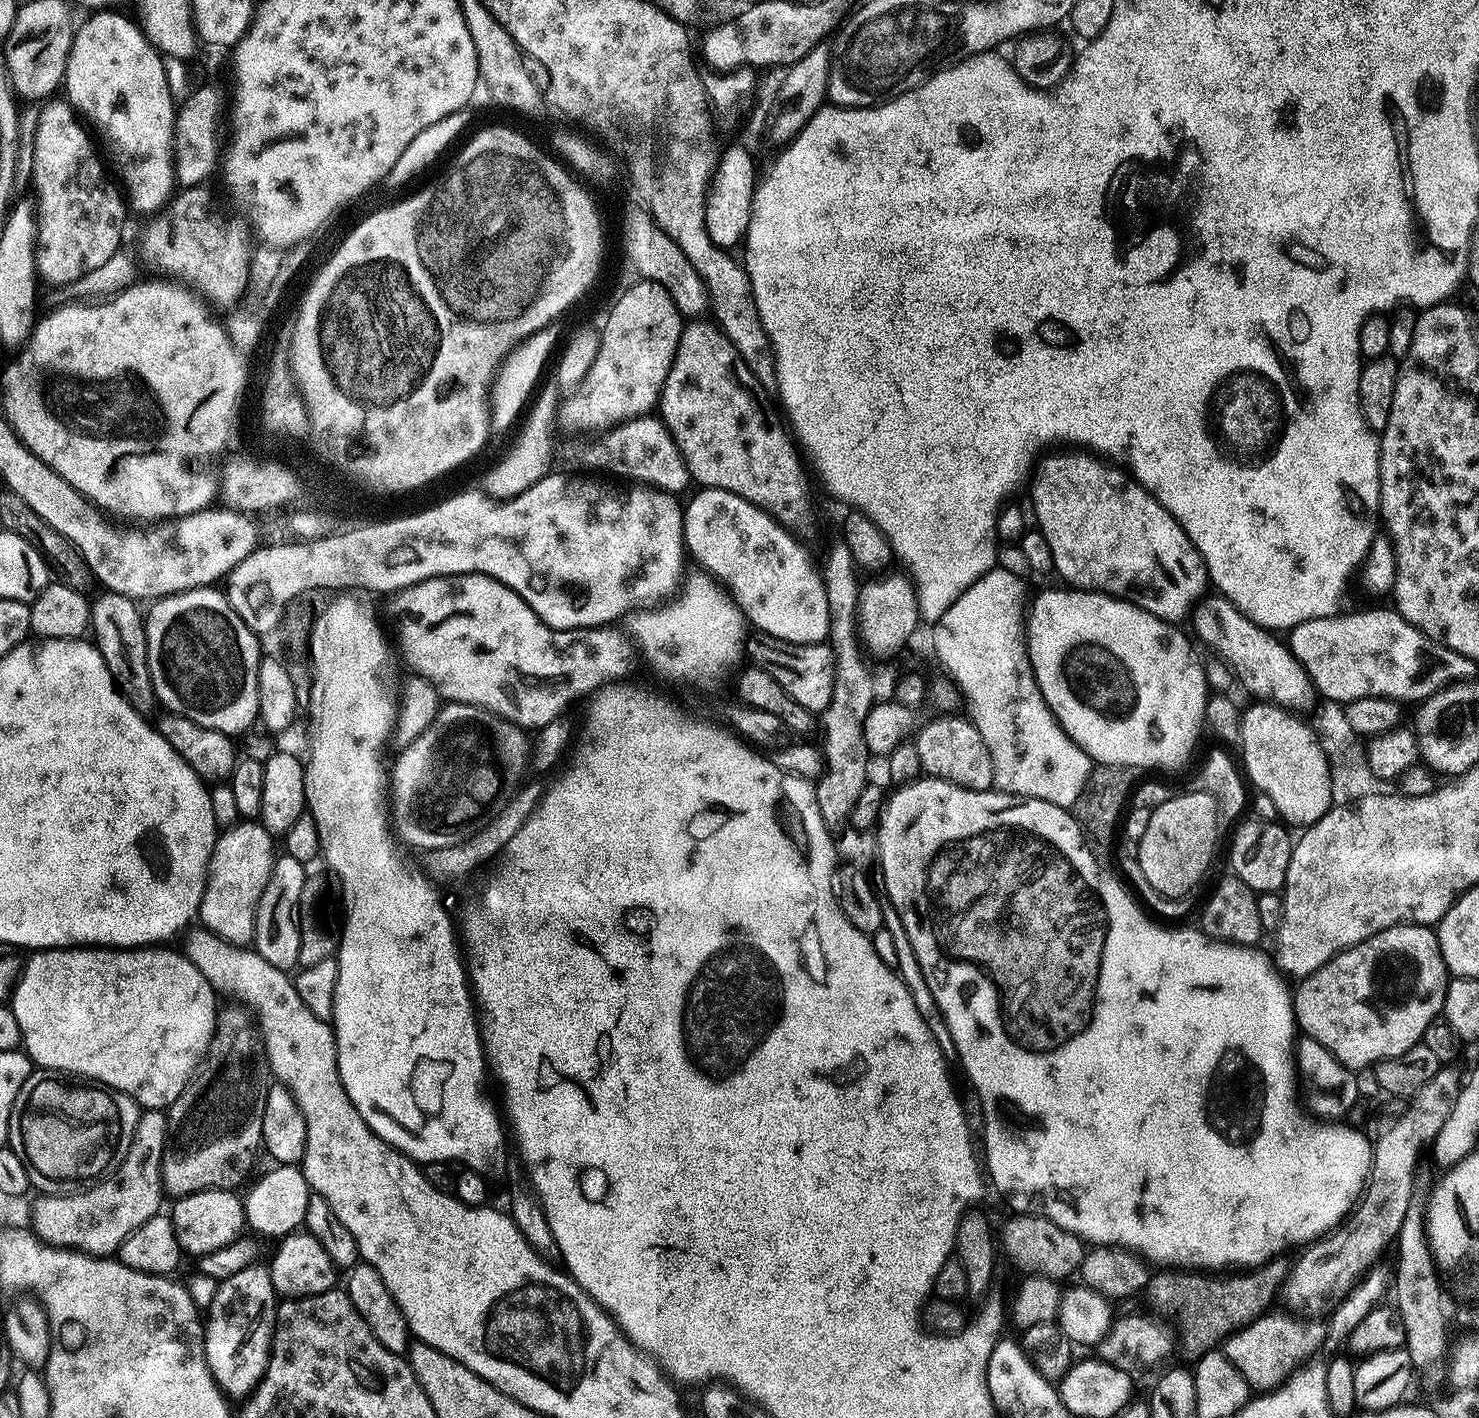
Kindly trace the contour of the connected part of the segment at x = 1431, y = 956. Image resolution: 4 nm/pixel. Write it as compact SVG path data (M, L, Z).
M1396 924L1392 928L1382 930L1370 938L1358 942L1354 947L1348 948L1344 952L1337 952L1334 958L1327 960L1318 970L1314 970L1309 976L1303 977L1297 983L1300 985L1297 988L1295 985L1294 988L1292 1012L1296 1015L1297 1029L1303 1035L1314 1038L1314 1042L1322 1042L1322 1046L1326 1046L1326 1050L1330 1050L1330 1054L1334 1054L1334 1058L1338 1058L1338 1062L1342 1062L1346 1067L1353 1070L1361 1070L1360 1068L1371 1069L1379 1060L1394 1058L1398 1054L1406 1054L1406 1050L1410 1050L1410 1046L1414 1046L1423 1041L1426 1026L1430 1026L1432 1021L1443 1013L1444 999L1446 998L1449 979L1450 973L1440 953L1435 931L1431 927L1423 924Z

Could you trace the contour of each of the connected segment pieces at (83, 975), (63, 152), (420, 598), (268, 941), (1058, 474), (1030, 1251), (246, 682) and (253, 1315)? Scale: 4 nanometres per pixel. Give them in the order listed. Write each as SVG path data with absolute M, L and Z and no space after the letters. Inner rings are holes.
M73 946L71 948L45 948L43 950L36 950L31 953L32 958L27 959L26 965L23 967L16 987L13 989L13 994L10 998L10 1007L14 1018L18 1018L18 1026L20 1027L22 1048L29 1060L32 1061L36 1068L49 1068L55 1072L67 1072L73 1076L81 1077L89 1082L99 1082L106 1088L113 1088L119 1092L124 1092L130 1099L135 1100L137 1105L144 1110L164 1110L169 1106L177 1103L185 1095L188 1083L192 1080L192 1075L196 1072L196 1067L199 1066L203 1060L209 1055L212 1047L212 1042L216 1034L216 1019L218 1017L218 994L210 986L210 982L206 978L202 978L202 970L198 970L198 966L194 966L194 962L190 962L185 958L183 951L176 950L171 952L168 946L145 946L143 948L101 948L99 946Z
M49 99L40 108L30 167L36 191L36 275L51 286L63 286L90 274L121 251L126 200L117 181L115 184L108 177L76 109L67 99L56 99Z
M467 572L461 576L435 576L429 580L423 580L410 586L401 588L391 597L388 608L392 611L392 616L396 619L396 644L400 647L400 656L421 676L421 681L427 682L435 688L438 696L445 701L454 704L469 704L475 708L485 708L496 716L504 720L517 724L519 728L525 730L539 730L545 728L550 722L561 719L568 708L571 700L576 700L579 696L587 694L592 686L600 683L613 681L623 677L629 660L629 645L625 644L606 626L599 628L570 628L567 630L557 630L542 623L538 614L534 614L532 607L514 590L510 590L502 582L498 582L492 576L483 576L481 572Z
M287 854L277 855L272 863L270 882L266 882L266 890L262 890L262 898L258 902L256 911L256 934L254 950L270 966L278 966L285 970L292 970L300 963L298 950L300 949L300 899L306 883L306 866L298 862L298 858Z
M1064 450L1061 452L1064 452L1061 456L1045 455L1035 465L1034 475L1030 480L1030 488L1032 484L1032 500L1036 503L1036 520L1034 516L1034 524L1042 534L1042 538L1046 538L1046 543L1050 546L1050 554L1054 554L1055 575L1060 575L1065 580L1061 581L1073 589L1085 592L1104 592L1108 596L1117 596L1119 600L1129 600L1131 604L1137 604L1142 610L1146 610L1150 614L1169 622L1187 621L1192 610L1196 608L1209 591L1210 581L1208 579L1208 571L1204 565L1204 556L1196 549L1194 542L1190 542L1186 530L1182 530L1180 523L1160 505L1159 500L1155 500L1137 480L1133 480L1123 467L1117 466L1115 463L1095 454L1089 454L1084 450Z
M1012 1214L1005 1222L1004 1229L999 1229L998 1244L1004 1252L1021 1268L1021 1273L1045 1276L1057 1282L1064 1282L1067 1276L1075 1277L1080 1270L1080 1263L1086 1251L1085 1241L1062 1230L1044 1216L1031 1214Z
M212 586L196 587L172 596L163 596L151 605L153 608L146 612L144 622L148 665L157 701L163 707L165 704L169 713L185 716L198 722L198 726L206 726L236 738L247 733L257 723L260 714L258 666L262 649L256 641L259 640L257 633L250 631L246 622L242 622L240 615L230 606L227 595L215 590Z
M253 1266L217 1283L212 1305L206 1309L204 1353L210 1374L225 1397L243 1401L255 1393L272 1355L277 1307L267 1267Z

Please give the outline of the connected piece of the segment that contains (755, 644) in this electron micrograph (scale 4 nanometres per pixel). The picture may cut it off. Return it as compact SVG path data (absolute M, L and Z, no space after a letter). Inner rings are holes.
M753 635L750 640L750 660L756 666L766 666L772 677L806 710L822 714L830 706L830 694L835 684L835 654L828 642L822 644L791 644L773 636Z

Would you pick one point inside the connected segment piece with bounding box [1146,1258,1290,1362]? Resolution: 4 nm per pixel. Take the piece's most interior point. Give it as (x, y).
(1208, 1310)

